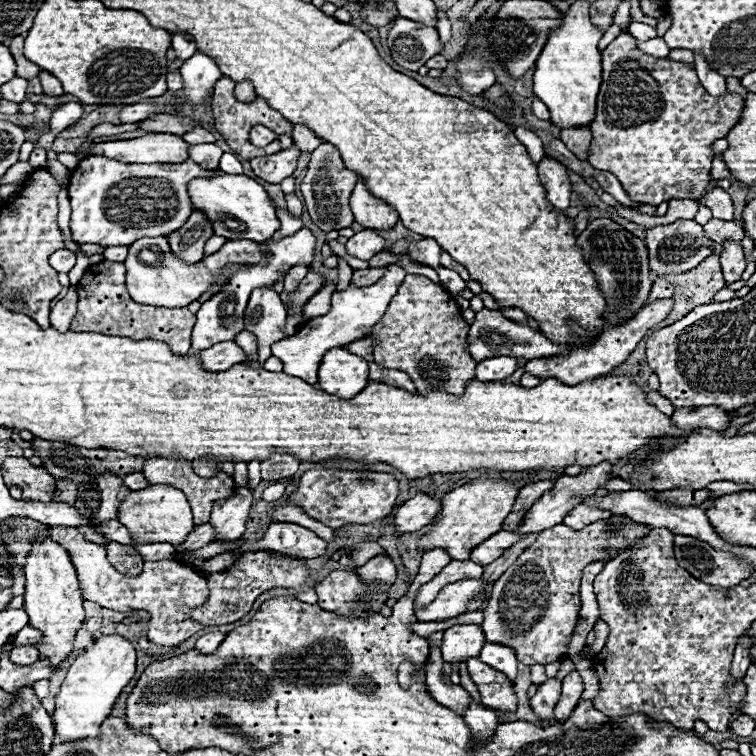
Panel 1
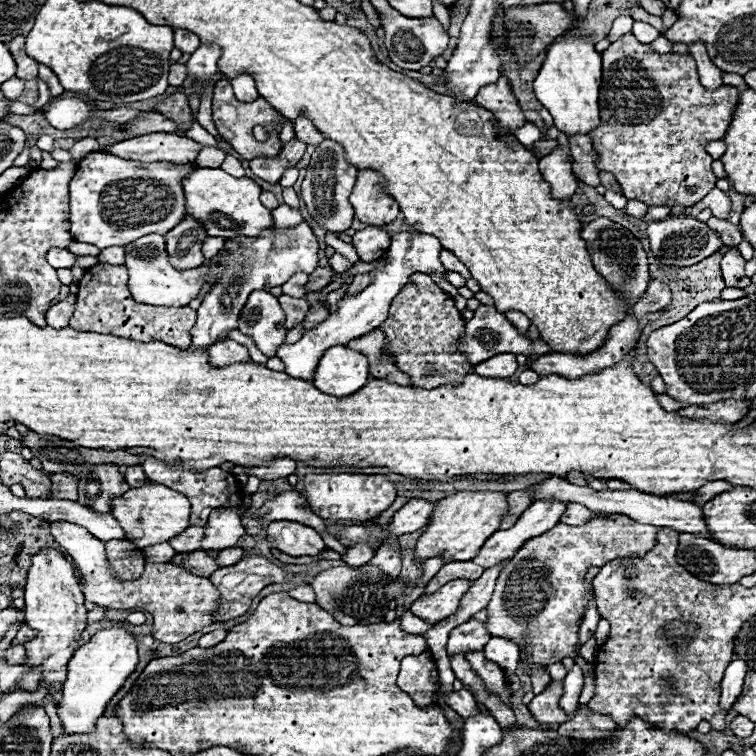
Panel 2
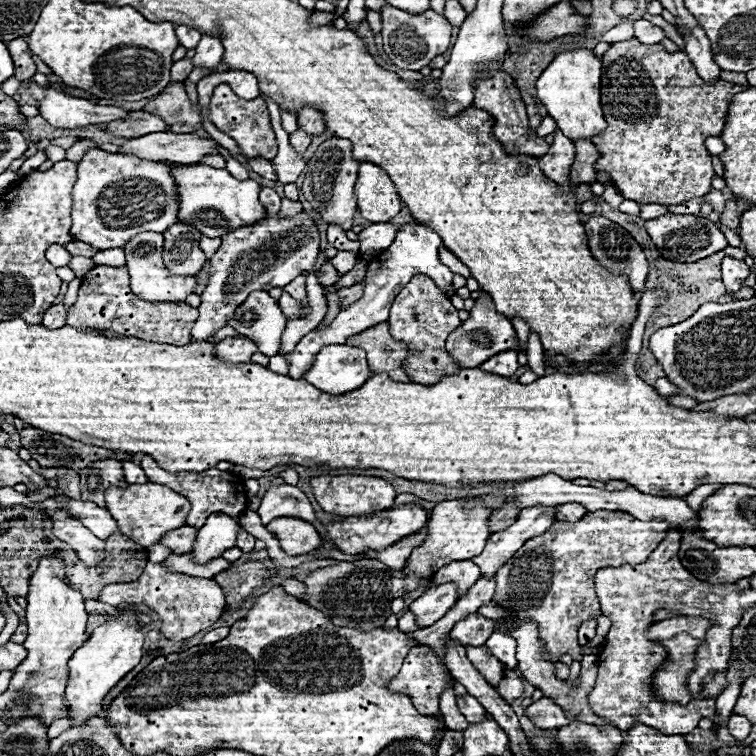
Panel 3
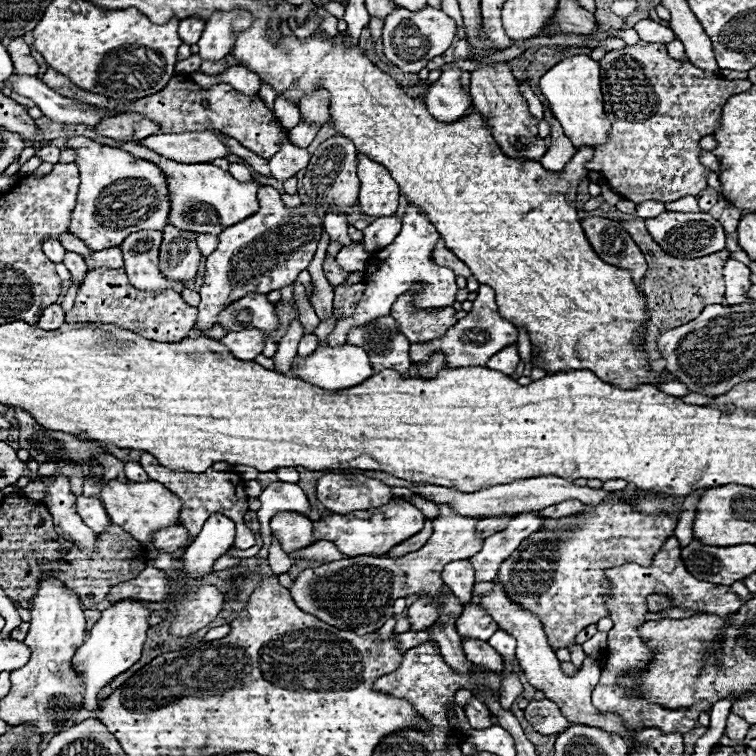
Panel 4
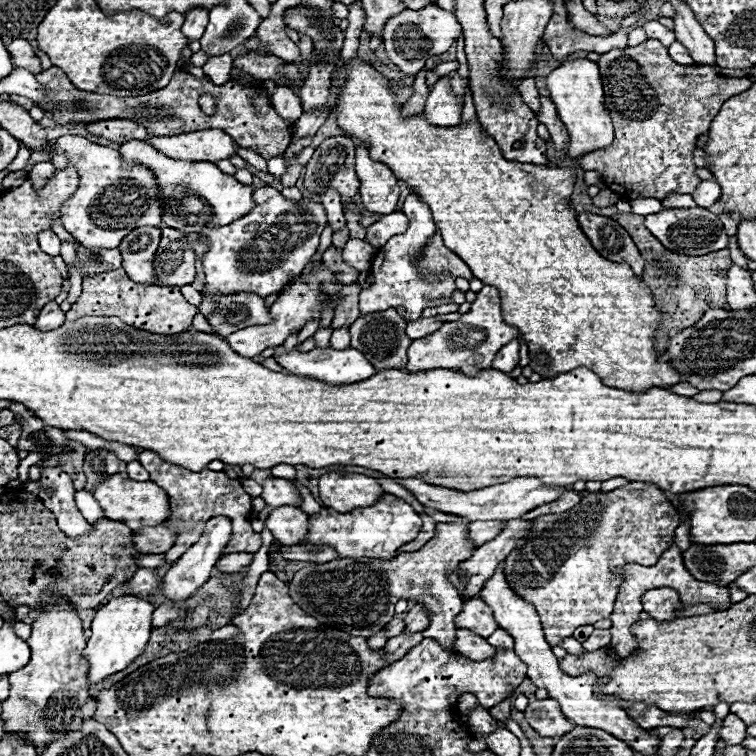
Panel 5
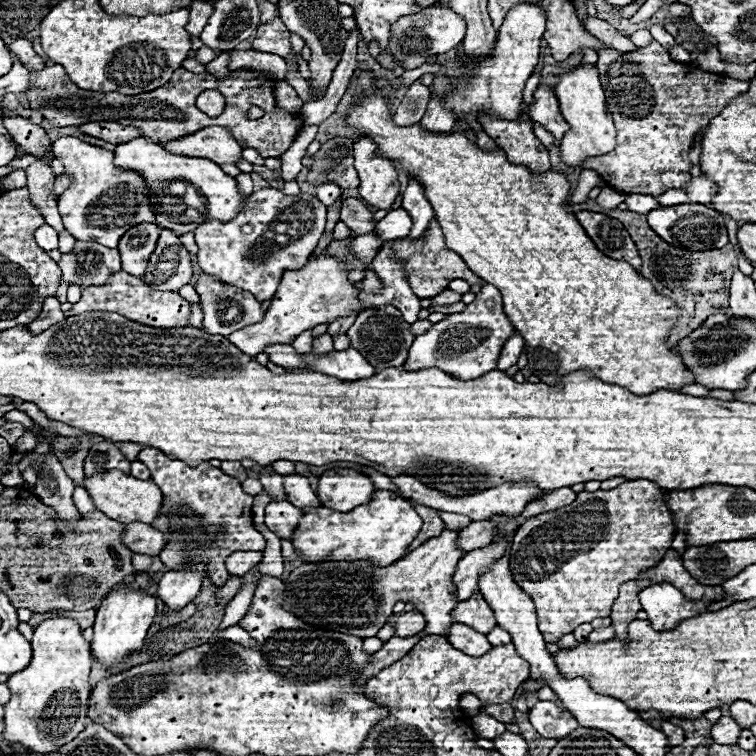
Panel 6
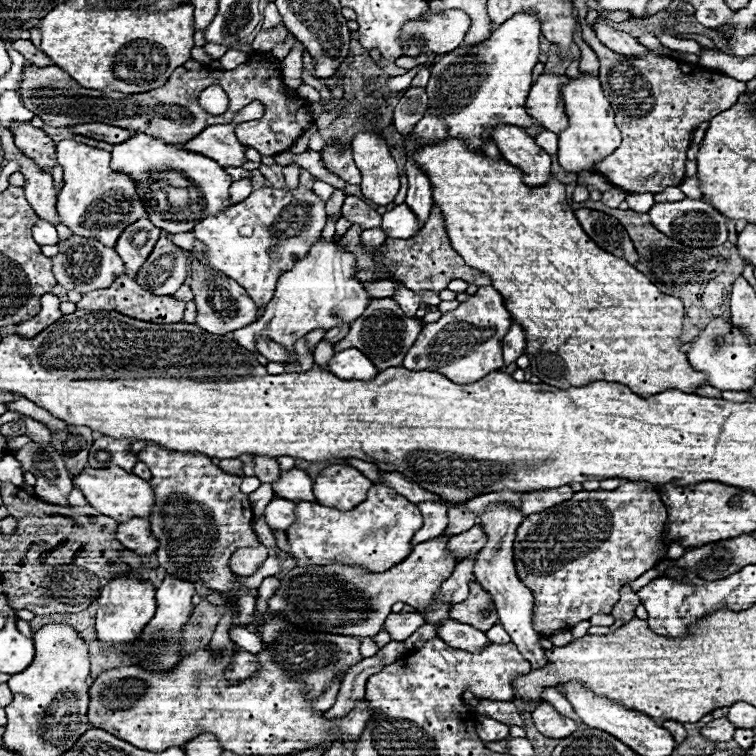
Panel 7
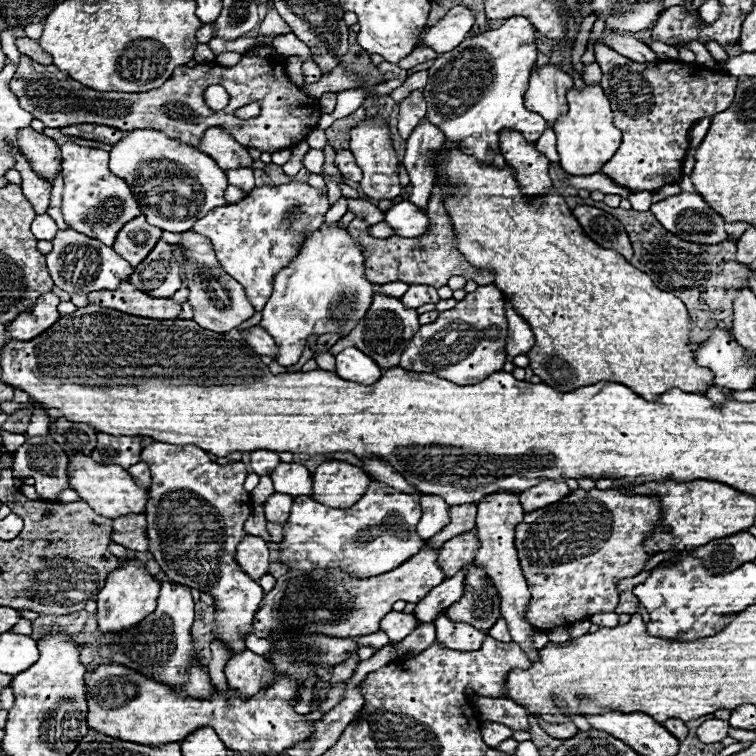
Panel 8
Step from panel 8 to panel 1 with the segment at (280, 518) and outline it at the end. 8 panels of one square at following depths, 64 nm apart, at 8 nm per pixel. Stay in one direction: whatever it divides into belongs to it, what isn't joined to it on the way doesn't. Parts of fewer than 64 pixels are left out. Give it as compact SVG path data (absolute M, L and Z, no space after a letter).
M272 522L260 542L260 550L276 550L298 558L320 558L326 554L326 542L312 530L298 524Z

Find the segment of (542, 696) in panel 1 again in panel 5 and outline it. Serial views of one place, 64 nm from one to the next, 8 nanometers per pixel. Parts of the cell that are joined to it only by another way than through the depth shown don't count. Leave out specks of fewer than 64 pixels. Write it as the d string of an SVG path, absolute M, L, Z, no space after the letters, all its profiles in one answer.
M552 698L530 702L528 708L524 710L524 716L530 722L530 726L544 738L564 736L566 732L570 732L576 726L576 724L572 724L572 720L568 720L560 712L558 702Z

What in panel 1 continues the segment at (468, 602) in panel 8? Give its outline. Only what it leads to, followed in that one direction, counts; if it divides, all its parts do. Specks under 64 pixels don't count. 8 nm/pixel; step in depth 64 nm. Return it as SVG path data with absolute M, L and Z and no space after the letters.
M464 624L464 626L452 626L444 632L444 638L442 638L442 658L444 662L466 662L468 658L476 658L484 646L484 632L478 624Z

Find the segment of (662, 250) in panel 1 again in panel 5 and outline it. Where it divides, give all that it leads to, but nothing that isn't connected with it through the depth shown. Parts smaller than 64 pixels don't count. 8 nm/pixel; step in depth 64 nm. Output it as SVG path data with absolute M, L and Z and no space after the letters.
M704 208L690 210L662 210L662 226L646 226L662 244L672 252L684 252L686 256L702 256L728 246L728 234L716 214Z

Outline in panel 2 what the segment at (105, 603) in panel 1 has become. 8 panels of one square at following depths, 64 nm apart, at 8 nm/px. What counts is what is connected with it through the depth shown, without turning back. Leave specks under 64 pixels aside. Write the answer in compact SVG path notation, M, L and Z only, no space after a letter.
M52 522L50 528L52 528L54 540L64 548L66 554L72 556L72 560L76 562L84 578L84 582L80 582L84 598L94 602L96 606L106 606L112 610L142 608L150 612L154 616L152 636L154 640L164 644L178 644L212 624L212 616L208 614L214 612L218 604L218 598L216 598L218 592L208 578L194 576L172 562L162 562L162 564L146 562L144 572L138 580L118 580L108 566L108 560L104 554L104 542L96 540L86 528L78 524L68 524L68 522Z

